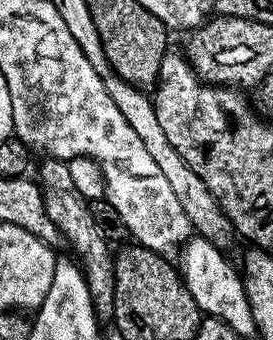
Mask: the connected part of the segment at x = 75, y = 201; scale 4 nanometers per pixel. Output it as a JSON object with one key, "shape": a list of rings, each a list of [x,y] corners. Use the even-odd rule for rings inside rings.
{"shape":[[[49,157],[41,161],[43,163],[38,167],[37,178],[41,183],[42,200],[48,209],[48,217],[52,217],[52,223],[61,232],[63,240],[67,244],[70,242],[75,251],[73,254],[81,266],[82,275],[88,285],[88,293],[92,297],[94,312],[98,314],[99,320],[113,320],[114,255],[111,244],[104,237],[104,229],[96,225],[96,217],[92,217],[91,200],[84,193],[80,193],[80,189],[76,189],[75,183],[72,182],[72,169],[69,162],[65,159]]]}

